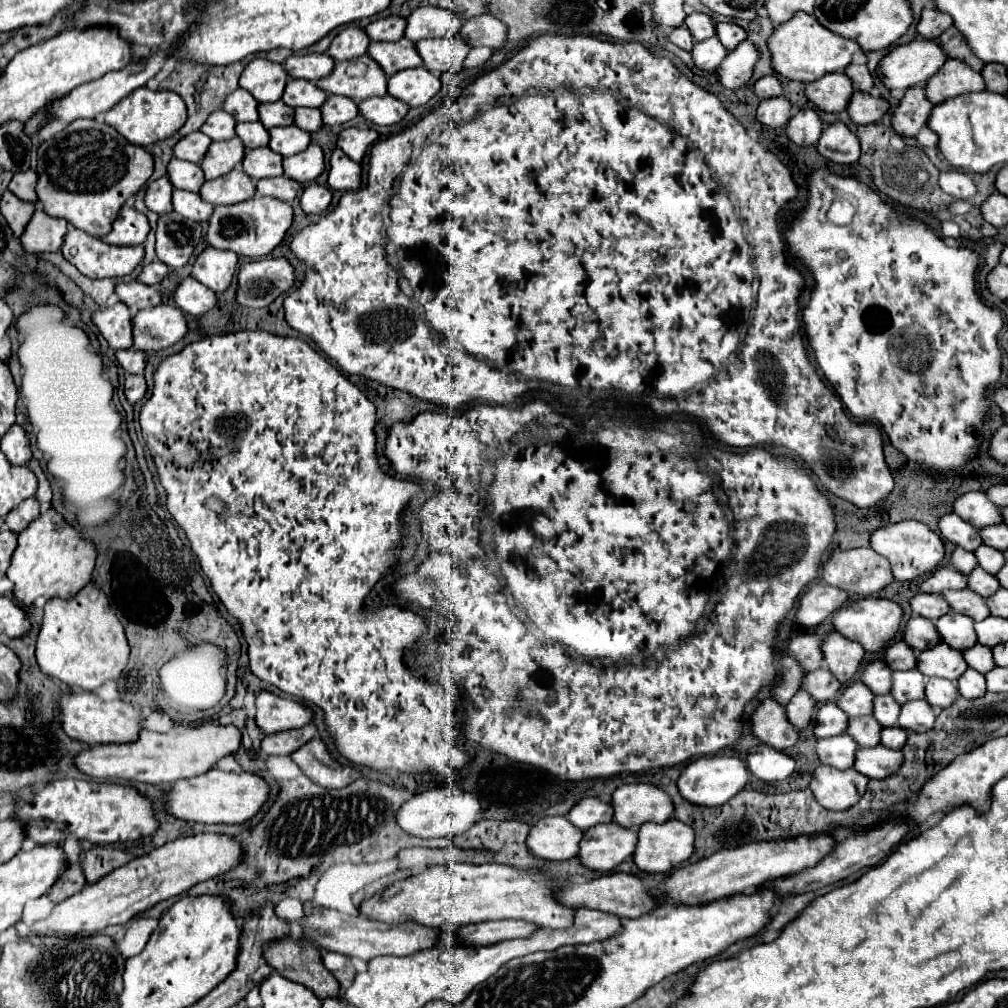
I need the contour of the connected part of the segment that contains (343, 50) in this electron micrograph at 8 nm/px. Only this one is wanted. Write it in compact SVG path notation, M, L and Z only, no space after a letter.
M349 26L345 30L341 30L335 40L331 42L327 54L331 58L335 58L337 62L341 60L353 60L353 58L359 58L365 54L365 50L369 48L371 40L369 36L365 34L363 28L357 28L357 26Z

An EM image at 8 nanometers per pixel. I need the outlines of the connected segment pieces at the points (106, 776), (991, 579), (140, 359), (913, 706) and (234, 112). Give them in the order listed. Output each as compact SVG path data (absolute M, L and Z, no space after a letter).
M211 724L201 726L173 726L167 734L141 730L139 740L133 744L105 744L85 750L77 756L75 764L81 772L97 780L135 780L169 786L181 778L193 778L209 772L219 760L231 756L241 746L241 730L235 724Z
M977 566L977 568L967 576L967 584L969 584L971 590L975 590L977 594L981 594L983 598L995 594L995 592L999 590L999 586L1001 586L1001 584L997 582L995 576L991 576L989 572L981 570L979 566Z
M127 348L127 350L117 350L115 358L119 360L119 364L123 366L125 372L129 372L129 374L143 374L149 354L141 352L141 350L135 350L135 348Z
M913 700L901 706L901 716L899 716L899 726L905 730L913 732L927 732L933 728L937 720L937 712L929 706L925 700Z
M239 88L227 96L223 110L229 112L237 122L255 122L259 120L257 106L259 102L245 88Z

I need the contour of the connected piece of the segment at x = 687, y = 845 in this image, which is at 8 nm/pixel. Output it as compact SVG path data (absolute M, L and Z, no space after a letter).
M671 818L663 824L645 822L639 828L639 842L633 862L645 872L669 872L693 854L693 828Z

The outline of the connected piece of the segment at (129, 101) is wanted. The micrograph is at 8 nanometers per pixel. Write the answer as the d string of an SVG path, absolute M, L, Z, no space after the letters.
M145 86L133 90L129 96L125 96L121 102L117 102L117 106L113 106L105 114L105 122L135 146L149 146L157 140L169 138L185 124L185 118L187 118L187 108L179 94L167 90L153 92Z

